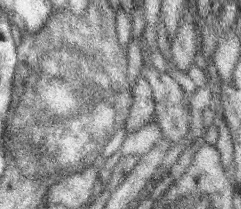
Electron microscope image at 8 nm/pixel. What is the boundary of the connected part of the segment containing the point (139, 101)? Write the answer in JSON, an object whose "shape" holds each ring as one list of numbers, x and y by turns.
{"shape":[[142,75,136,77,131,88,132,101,129,105,129,113,126,117,123,130,130,134,135,130,145,127,153,119,153,97,150,85]]}

